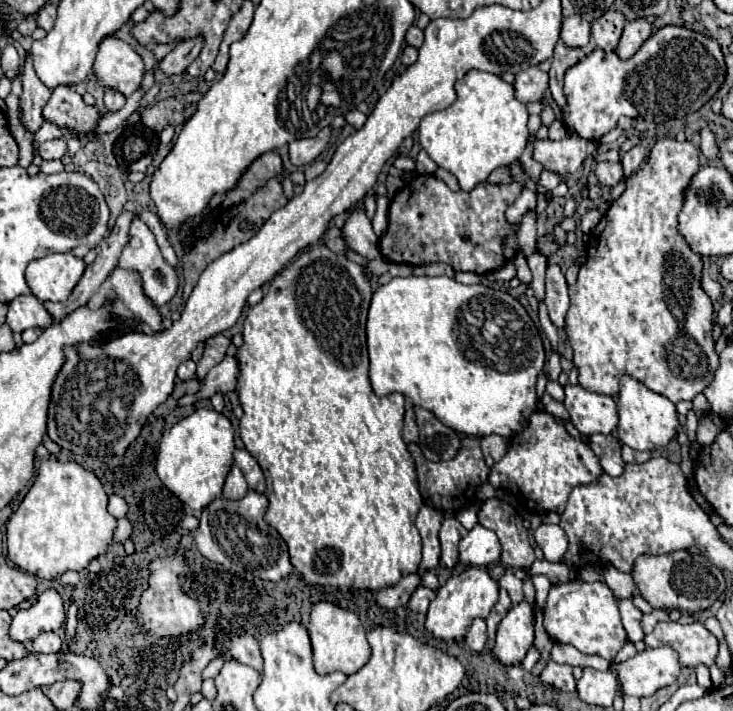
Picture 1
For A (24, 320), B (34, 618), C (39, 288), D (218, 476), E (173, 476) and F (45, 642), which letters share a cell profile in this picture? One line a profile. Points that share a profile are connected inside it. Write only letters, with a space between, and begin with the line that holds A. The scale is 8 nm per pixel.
A
B
C
D E
F

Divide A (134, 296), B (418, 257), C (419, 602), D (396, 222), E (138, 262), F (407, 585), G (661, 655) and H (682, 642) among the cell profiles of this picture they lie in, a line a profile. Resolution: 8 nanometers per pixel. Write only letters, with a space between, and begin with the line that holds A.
A
B D
C
E
F
G
H

